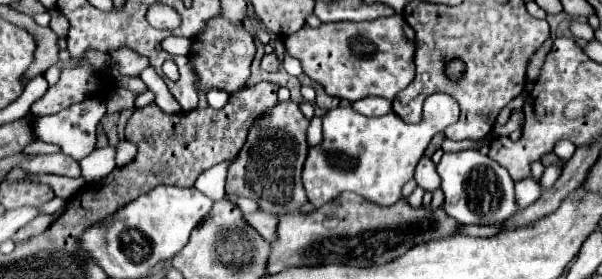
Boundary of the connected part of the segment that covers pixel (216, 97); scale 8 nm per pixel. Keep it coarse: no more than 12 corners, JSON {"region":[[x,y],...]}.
{"region":[[220,88],[208,90],[208,106],[226,106],[230,94]]}

